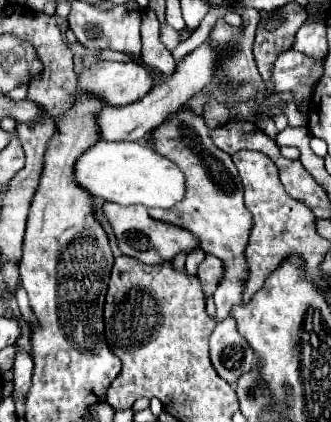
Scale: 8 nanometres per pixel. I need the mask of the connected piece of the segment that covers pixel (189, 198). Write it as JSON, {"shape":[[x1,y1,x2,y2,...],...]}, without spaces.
{"shape":[[187,105,171,113,167,121,151,131,151,141,147,147,155,153,171,159,185,175,185,197,171,209,149,209,149,215,159,221,167,221,191,231,205,253,221,257,225,261,225,279,219,283,215,299,215,321,223,321,231,315,231,309,241,303,243,281,247,275,243,249,247,245,249,229,253,225,251,213,243,205,243,185,231,157,215,147,205,117,191,113]]}

